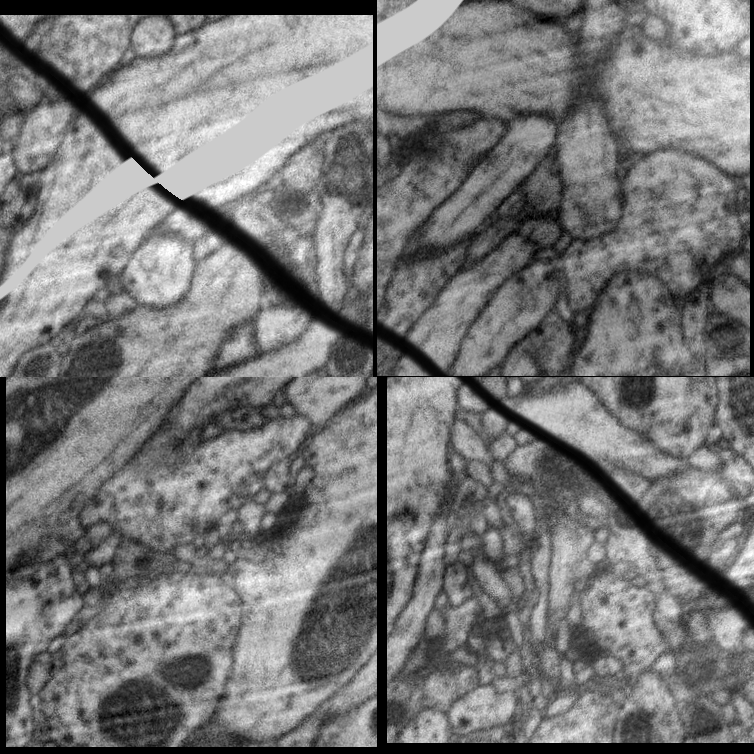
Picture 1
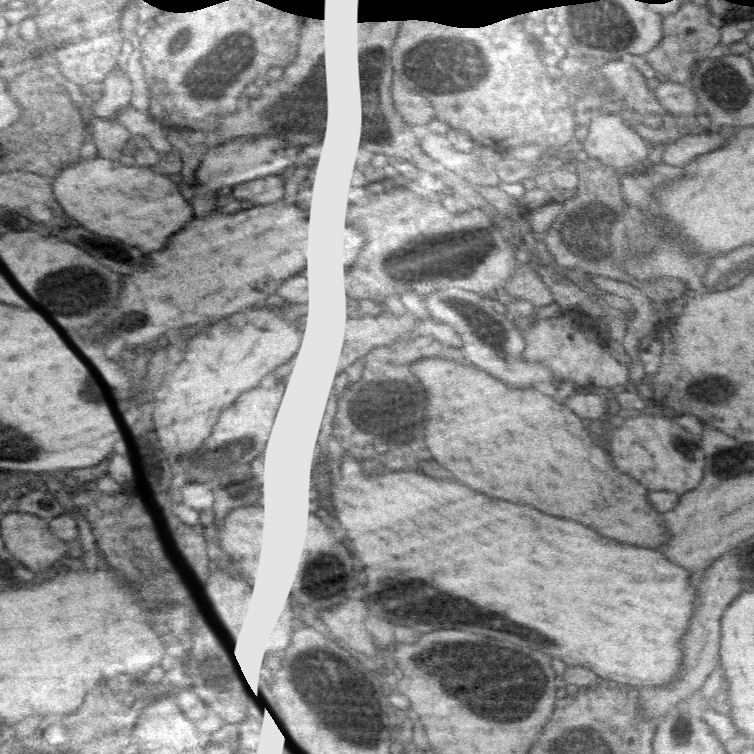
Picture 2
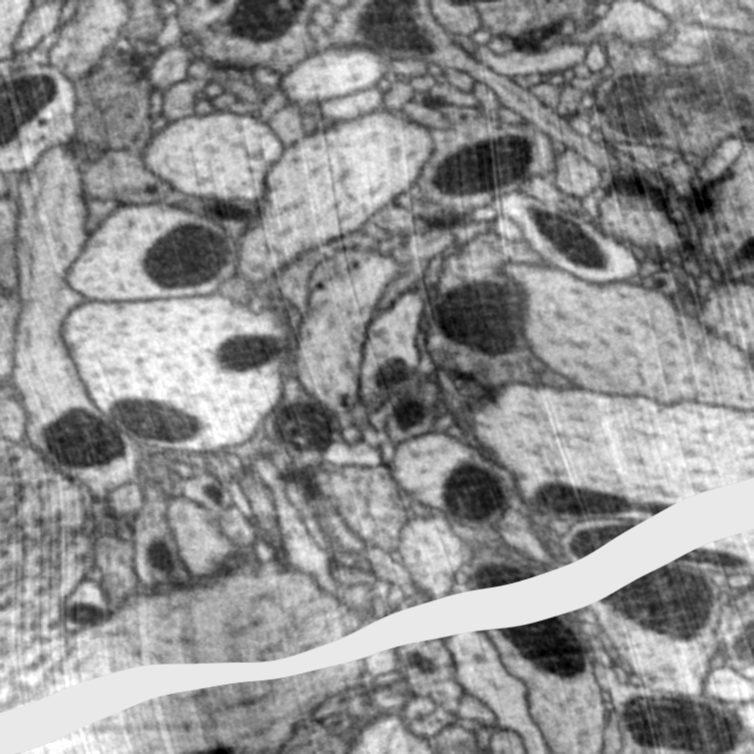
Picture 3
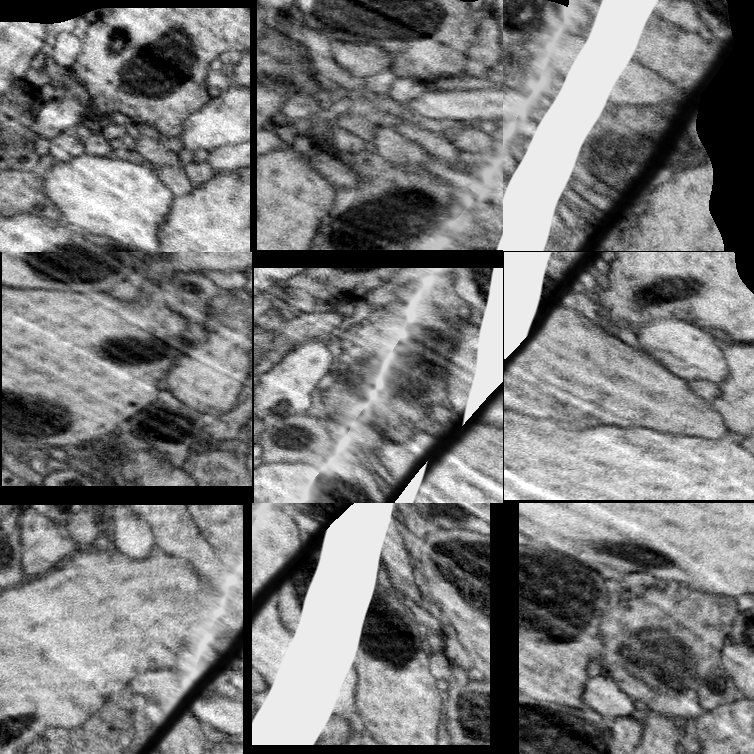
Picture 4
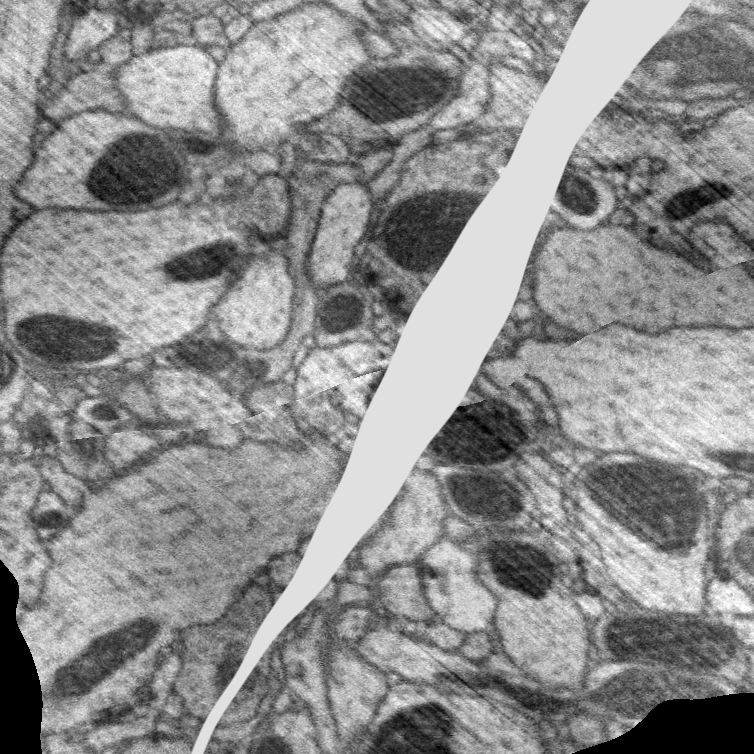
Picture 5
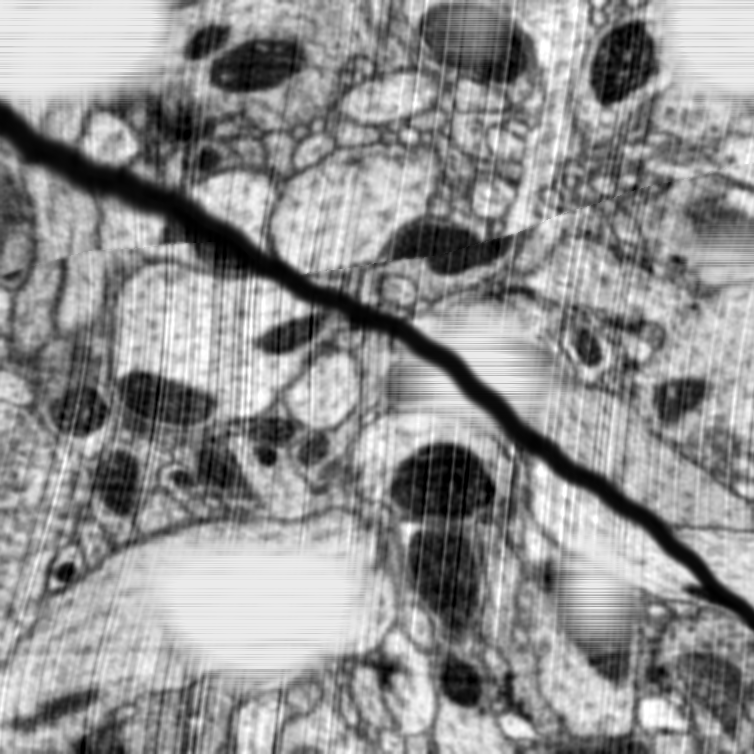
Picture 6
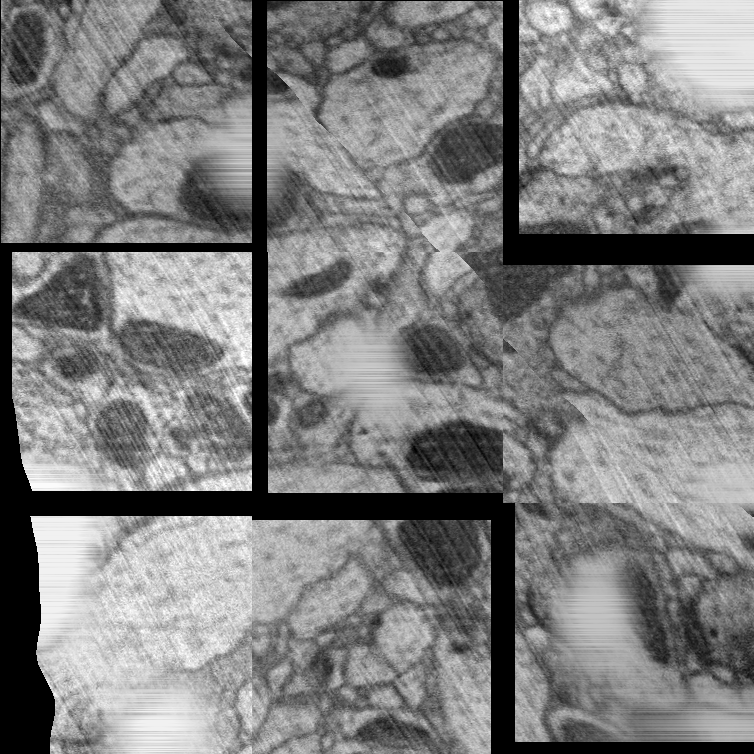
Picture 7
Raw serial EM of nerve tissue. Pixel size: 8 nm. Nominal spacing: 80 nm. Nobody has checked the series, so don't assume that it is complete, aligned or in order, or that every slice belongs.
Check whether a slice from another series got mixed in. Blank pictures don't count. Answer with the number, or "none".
1

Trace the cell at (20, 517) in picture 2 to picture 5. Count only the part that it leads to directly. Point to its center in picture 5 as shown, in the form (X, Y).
(124, 441)

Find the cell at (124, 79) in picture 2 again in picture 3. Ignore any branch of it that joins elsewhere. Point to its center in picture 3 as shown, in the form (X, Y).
(171, 67)

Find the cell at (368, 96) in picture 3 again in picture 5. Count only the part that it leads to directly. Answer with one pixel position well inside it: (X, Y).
(277, 4)

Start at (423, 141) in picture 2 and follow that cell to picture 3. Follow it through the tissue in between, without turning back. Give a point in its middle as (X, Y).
(525, 62)

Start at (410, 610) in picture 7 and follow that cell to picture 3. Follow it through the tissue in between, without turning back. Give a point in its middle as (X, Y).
(480, 667)

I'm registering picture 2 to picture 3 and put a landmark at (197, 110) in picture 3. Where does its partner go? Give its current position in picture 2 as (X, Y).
(123, 156)

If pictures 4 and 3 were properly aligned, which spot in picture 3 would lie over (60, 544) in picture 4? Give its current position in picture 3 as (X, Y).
(217, 541)

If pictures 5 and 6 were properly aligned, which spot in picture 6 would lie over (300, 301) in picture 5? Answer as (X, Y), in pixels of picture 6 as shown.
(368, 377)

